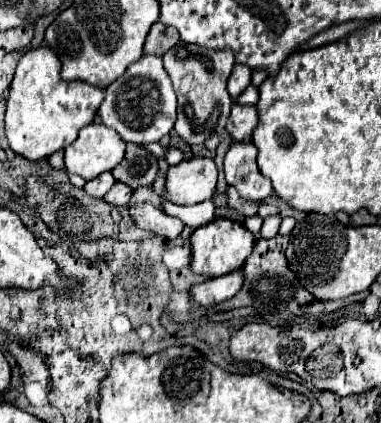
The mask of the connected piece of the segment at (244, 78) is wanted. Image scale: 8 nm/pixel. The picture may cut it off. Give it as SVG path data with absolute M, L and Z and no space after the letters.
M245 65L233 67L233 73L229 77L229 95L233 95L233 99L237 99L249 83L251 83L251 67L245 67Z

